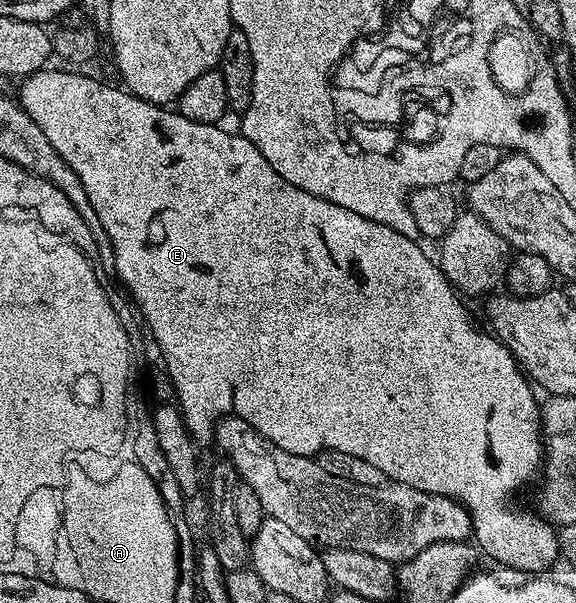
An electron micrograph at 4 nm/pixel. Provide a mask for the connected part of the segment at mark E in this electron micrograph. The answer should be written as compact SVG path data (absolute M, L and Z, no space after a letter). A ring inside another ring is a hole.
M43 69L34 75L25 76L21 80L22 88L19 89L18 95L16 94L17 102L22 104L22 107L28 113L28 117L32 117L32 121L36 121L36 125L40 125L40 130L44 133L44 137L48 137L48 141L52 141L52 149L56 149L56 153L60 153L60 157L64 157L64 161L68 161L68 165L72 165L72 170L76 172L76 177L80 177L80 185L84 185L84 193L88 193L88 201L92 201L92 209L96 209L96 217L100 217L100 225L104 225L104 233L108 233L108 241L112 241L114 271L118 274L119 281L130 290L130 295L134 298L134 303L138 306L138 311L142 314L142 319L146 322L146 327L150 330L150 335L154 338L154 343L158 346L158 351L162 354L163 361L166 362L164 370L166 376L170 379L171 385L174 387L173 398L182 412L186 427L190 430L190 436L194 438L195 444L213 444L214 428L218 420L227 415L239 415L244 421L248 421L248 425L252 425L252 429L256 429L256 433L260 433L265 439L272 441L272 445L280 445L280 449L284 449L293 455L309 455L314 457L319 452L326 450L349 453L350 456L360 457L361 460L376 465L381 472L386 474L389 482L403 483L412 489L423 491L429 495L443 495L449 499L456 500L470 514L472 539L479 552L485 558L487 555L492 562L499 563L502 567L511 567L514 571L527 571L525 573L527 576L534 577L539 573L549 572L546 570L554 562L559 562L558 531L555 524L546 522L541 515L535 513L533 510L530 510L531 512L517 511L514 508L514 494L533 475L535 478L539 474L544 462L540 403L539 400L534 400L535 388L532 386L531 380L524 374L522 368L514 362L514 357L510 354L510 350L498 339L494 338L489 330L483 329L481 331L474 324L473 317L466 312L465 305L461 303L463 300L460 298L459 292L455 291L454 286L446 280L442 268L438 266L437 262L431 256L429 259L422 252L421 245L423 246L423 244L421 242L404 237L404 233L396 233L396 229L388 229L388 225L380 225L376 221L368 221L368 217L360 217L360 213L352 213L352 209L340 209L340 205L332 205L332 201L324 201L324 197L316 197L296 185L288 185L288 181L284 181L284 177L280 177L280 173L276 173L276 169L272 169L272 165L268 165L268 161L264 161L264 153L260 153L260 149L256 149L256 145L244 138L241 133L234 132L233 135L232 132L225 131L222 128L224 126L218 123L201 124L200 121L189 120L188 117L182 116L177 109L167 109L165 106L157 103L149 103L143 99L138 99L121 86L118 86L119 88L109 87L108 84L101 83L100 80L93 79L90 75L77 75L79 72L74 69L64 69L68 71L50 70Z

